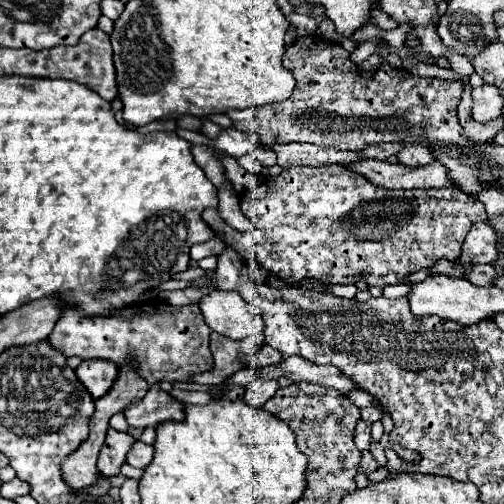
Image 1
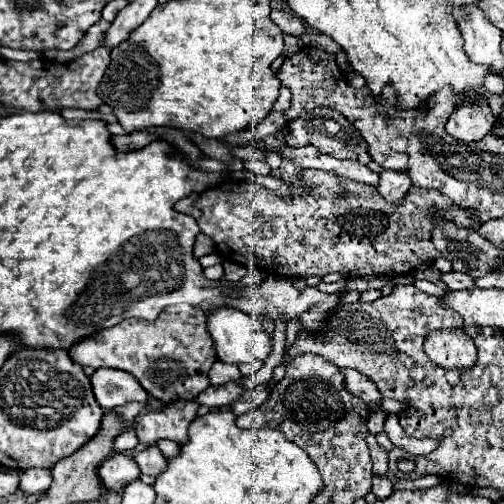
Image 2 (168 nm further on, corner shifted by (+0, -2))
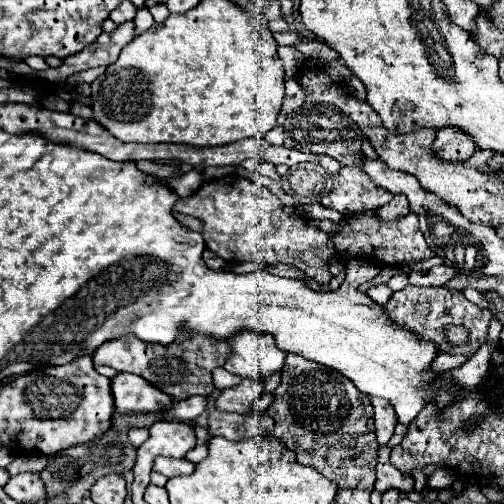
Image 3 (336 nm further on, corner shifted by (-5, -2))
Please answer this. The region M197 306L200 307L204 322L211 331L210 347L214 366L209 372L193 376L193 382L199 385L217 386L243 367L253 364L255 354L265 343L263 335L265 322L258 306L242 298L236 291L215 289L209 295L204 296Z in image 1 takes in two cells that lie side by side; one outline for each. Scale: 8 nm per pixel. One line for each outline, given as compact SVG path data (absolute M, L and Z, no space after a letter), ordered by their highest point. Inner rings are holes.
M213 290L204 296L197 305L202 311L204 322L210 328L211 333L221 334L222 337L230 338L230 341L241 341L248 337L263 335L265 322L258 306L242 298L236 291Z
M211 333L211 354L214 360L212 370L193 376L196 384L222 384L230 375L253 364L255 354L265 343L264 335L244 338L241 341L230 341L221 334Z

